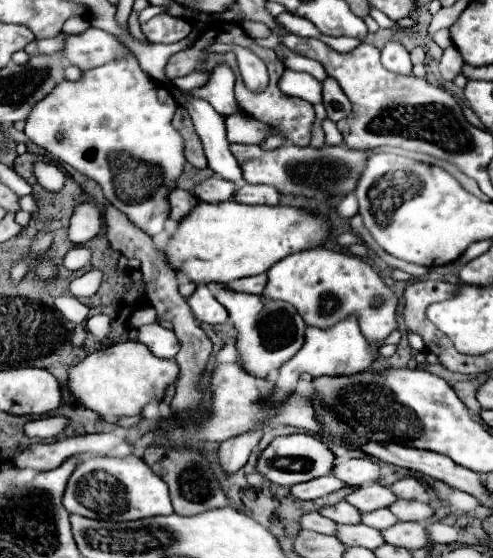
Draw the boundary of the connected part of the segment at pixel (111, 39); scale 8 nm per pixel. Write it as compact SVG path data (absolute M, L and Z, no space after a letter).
M88 28L82 34L68 36L64 56L70 64L80 70L90 70L94 66L120 60L128 56L130 50L114 36L100 28Z

